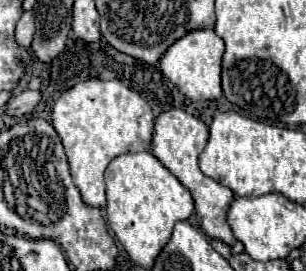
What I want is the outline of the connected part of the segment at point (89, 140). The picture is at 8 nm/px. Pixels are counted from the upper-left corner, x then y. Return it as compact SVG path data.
M85 80L59 96L53 106L51 122L65 146L71 176L85 206L105 208L103 172L107 164L121 154L149 150L155 116L147 100L139 92L127 88L121 80Z

